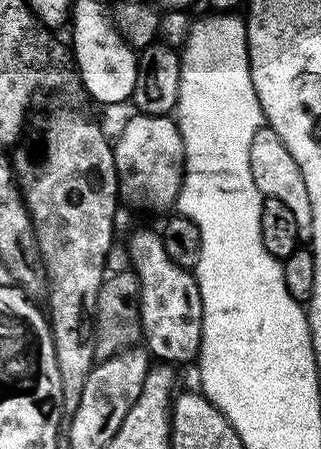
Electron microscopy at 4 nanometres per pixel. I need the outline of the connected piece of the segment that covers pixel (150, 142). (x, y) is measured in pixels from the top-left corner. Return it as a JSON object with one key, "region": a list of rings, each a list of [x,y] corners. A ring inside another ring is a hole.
{"region":[[[133,113],[132,117],[123,124],[117,140],[114,140],[112,145],[121,199],[136,208],[154,212],[171,209],[176,203],[181,182],[184,180],[185,144],[177,121],[169,116]]]}

